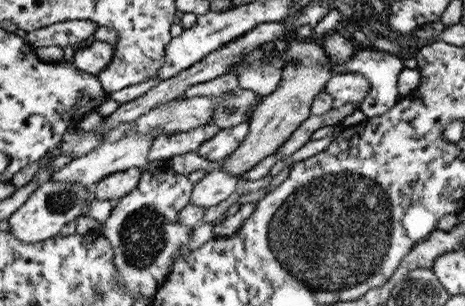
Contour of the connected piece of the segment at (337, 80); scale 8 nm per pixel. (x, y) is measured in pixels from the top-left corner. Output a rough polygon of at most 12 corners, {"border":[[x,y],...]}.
{"border":[[359,73],[333,74],[323,87],[336,104],[360,106],[369,91]]}

